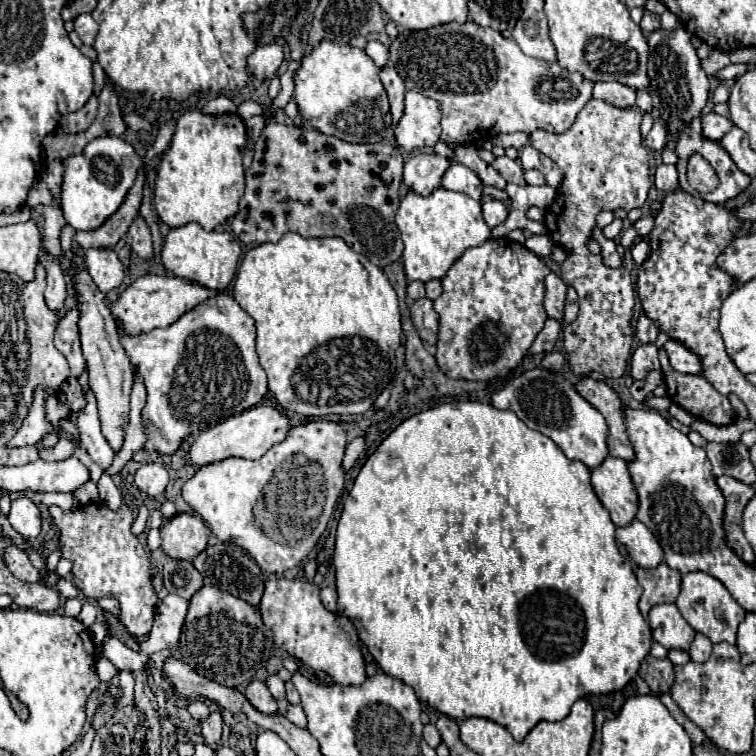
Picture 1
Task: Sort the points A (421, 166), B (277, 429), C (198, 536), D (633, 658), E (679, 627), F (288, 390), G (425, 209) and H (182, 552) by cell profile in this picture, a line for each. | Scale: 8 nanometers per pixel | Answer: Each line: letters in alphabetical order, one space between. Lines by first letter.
A
B
C H
D
E
F
G

